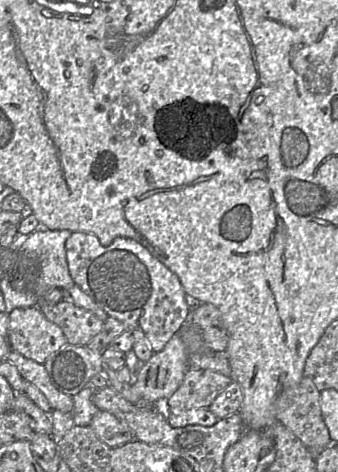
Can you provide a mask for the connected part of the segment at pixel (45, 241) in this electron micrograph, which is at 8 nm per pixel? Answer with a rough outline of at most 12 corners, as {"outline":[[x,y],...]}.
{"outline":[[39,228],[18,252],[35,261],[50,287],[76,286],[65,244],[72,232]]}

